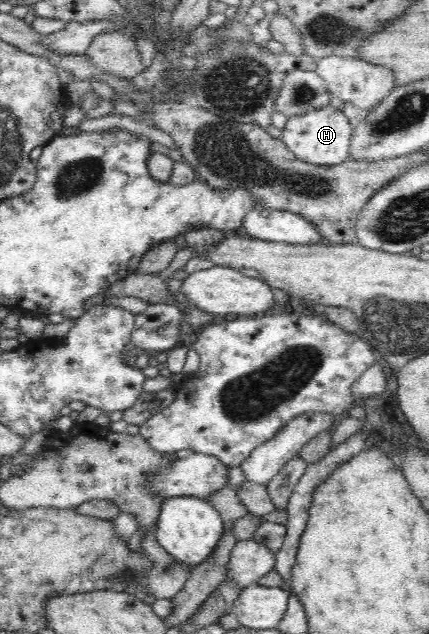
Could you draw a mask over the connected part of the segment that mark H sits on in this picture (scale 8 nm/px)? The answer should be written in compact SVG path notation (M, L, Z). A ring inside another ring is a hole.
M328 104L324 109L290 117L282 130L281 140L291 153L301 161L311 165L342 165L351 160L350 147L353 135L353 125L343 111L336 111Z

